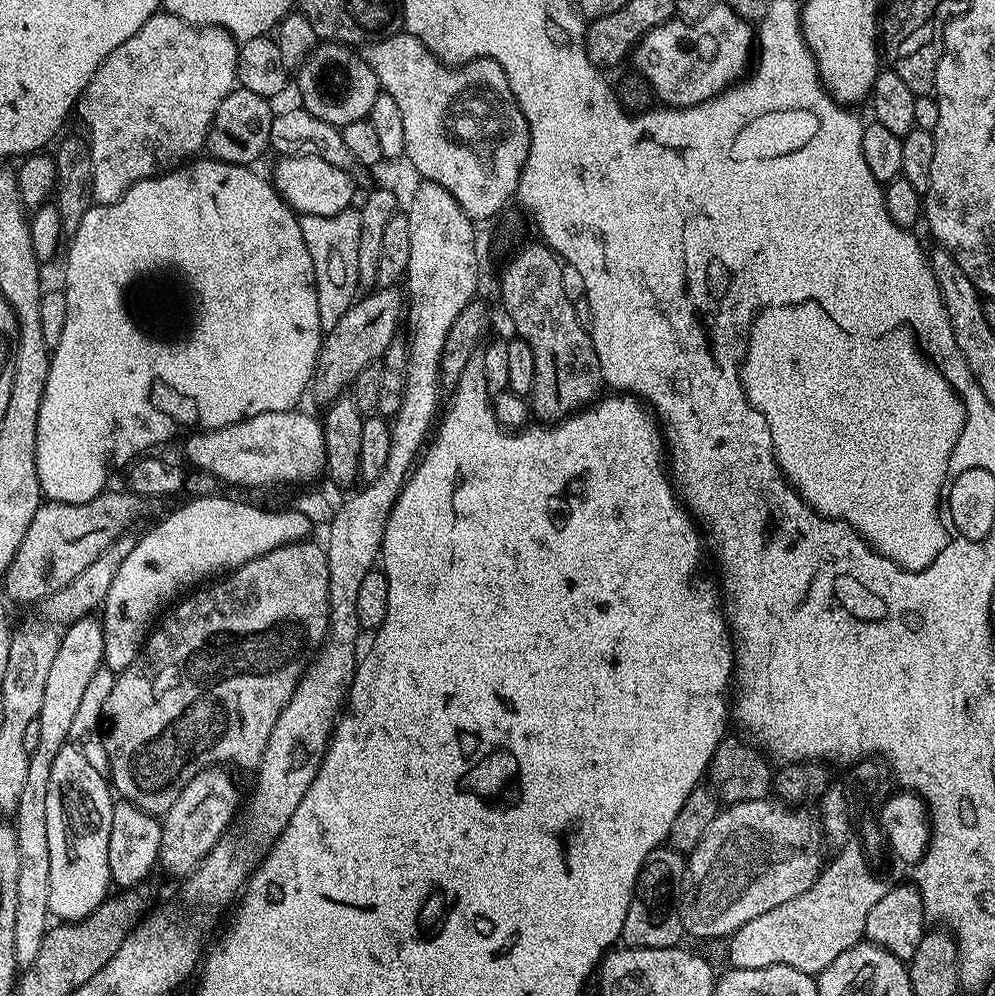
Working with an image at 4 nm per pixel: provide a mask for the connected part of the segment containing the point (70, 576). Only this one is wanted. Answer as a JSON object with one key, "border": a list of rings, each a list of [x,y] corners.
{"border":[[[123,491],[104,492],[93,500],[41,503],[38,514],[34,514],[34,522],[30,522],[30,530],[26,530],[26,538],[22,538],[22,546],[18,546],[10,570],[2,578],[5,594],[20,604],[36,604],[39,600],[40,603],[47,601],[50,594],[74,582],[102,550],[125,535],[131,529],[128,527],[139,518],[145,501],[131,491]]]}

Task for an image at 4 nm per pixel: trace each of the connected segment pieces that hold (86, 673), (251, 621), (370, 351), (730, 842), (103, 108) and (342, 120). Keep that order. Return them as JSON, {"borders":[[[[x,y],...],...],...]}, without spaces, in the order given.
{"borders":[[[[95,615],[87,616],[82,618],[78,622],[67,625],[63,629],[60,645],[58,646],[58,654],[54,657],[54,663],[50,665],[50,671],[46,678],[46,687],[42,693],[42,710],[38,714],[36,721],[38,722],[38,747],[30,753],[28,757],[28,769],[26,770],[26,786],[22,788],[22,798],[18,800],[18,806],[14,813],[14,827],[18,834],[18,906],[16,907],[16,913],[14,914],[14,958],[16,959],[17,965],[21,969],[27,969],[34,962],[34,958],[38,958],[38,950],[42,947],[42,938],[45,932],[50,927],[50,845],[48,836],[46,835],[46,793],[50,787],[50,770],[54,766],[54,758],[58,755],[58,750],[62,750],[64,744],[69,743],[72,735],[72,727],[74,726],[74,717],[78,710],[79,704],[82,703],[82,697],[86,686],[90,683],[90,678],[94,678],[94,674],[98,674],[98,670],[104,663],[104,626],[103,623]]],[[[311,539],[295,540],[292,544],[270,550],[246,562],[235,572],[225,575],[219,582],[209,583],[193,591],[187,598],[181,599],[159,621],[158,627],[144,643],[138,658],[134,658],[134,662],[130,662],[130,666],[126,666],[126,670],[117,675],[114,690],[110,690],[110,698],[106,698],[102,717],[102,739],[108,755],[107,775],[110,777],[115,795],[121,801],[160,818],[170,810],[170,806],[174,806],[174,798],[178,798],[178,794],[182,794],[185,786],[204,769],[213,766],[232,766],[228,764],[237,764],[238,767],[249,770],[260,767],[260,759],[266,750],[270,730],[276,721],[276,713],[286,706],[286,702],[290,702],[296,689],[296,681],[303,676],[304,669],[308,667],[314,653],[324,643],[324,637],[328,634],[328,554],[321,545],[319,548],[312,543]]],[[[384,286],[379,290],[372,291],[380,291],[380,292],[372,292],[369,294],[365,300],[357,299],[355,303],[353,303],[352,308],[350,310],[346,310],[346,314],[342,314],[342,318],[338,318],[338,322],[333,328],[327,329],[326,335],[323,337],[322,343],[320,345],[320,356],[316,360],[316,375],[312,378],[312,383],[310,385],[311,391],[314,393],[316,391],[316,396],[320,400],[324,400],[323,402],[331,402],[336,399],[337,396],[341,395],[351,385],[352,381],[356,379],[356,376],[359,372],[366,367],[367,364],[375,364],[377,361],[383,357],[385,350],[393,344],[393,342],[397,339],[396,331],[399,328],[402,328],[402,296],[396,293],[397,289],[392,286]]],[[[769,798],[730,804],[716,815],[714,822],[710,822],[710,830],[702,834],[702,842],[698,842],[696,849],[686,856],[680,917],[689,937],[697,936],[700,940],[731,937],[732,933],[746,926],[746,922],[758,918],[758,914],[766,914],[766,910],[774,910],[774,906],[782,906],[814,886],[822,871],[822,824],[804,808],[807,807],[785,806]]],[[[160,10],[98,66],[74,109],[88,131],[96,204],[118,202],[130,186],[181,167],[205,147],[218,106],[237,87],[237,47],[223,28],[198,28]]],[[[335,42],[317,43],[295,73],[294,88],[295,84],[300,91],[299,103],[304,109],[314,114],[314,118],[322,118],[322,122],[330,122],[339,129],[350,122],[367,120],[374,98],[382,91],[374,70],[370,70],[363,55],[349,45]]]]}

